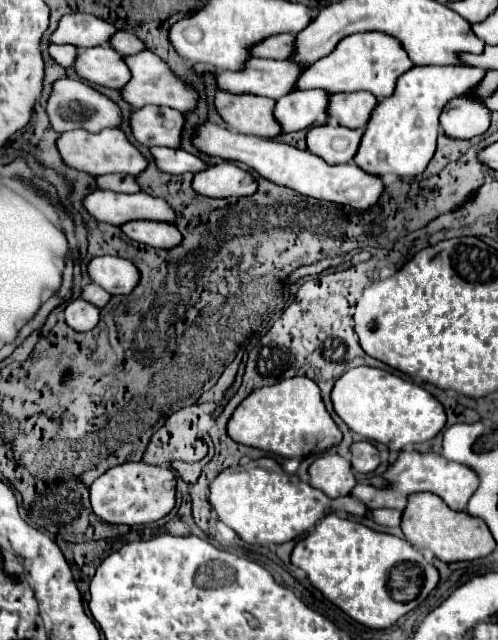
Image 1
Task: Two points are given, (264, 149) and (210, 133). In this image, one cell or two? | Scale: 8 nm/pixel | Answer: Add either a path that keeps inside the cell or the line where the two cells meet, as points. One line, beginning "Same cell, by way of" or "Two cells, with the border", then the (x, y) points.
Same cell, by way of (237, 145)

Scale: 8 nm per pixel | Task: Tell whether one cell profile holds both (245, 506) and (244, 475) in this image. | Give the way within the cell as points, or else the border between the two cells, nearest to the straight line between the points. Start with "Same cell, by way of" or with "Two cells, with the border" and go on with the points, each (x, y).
Same cell, by way of (241, 491)

